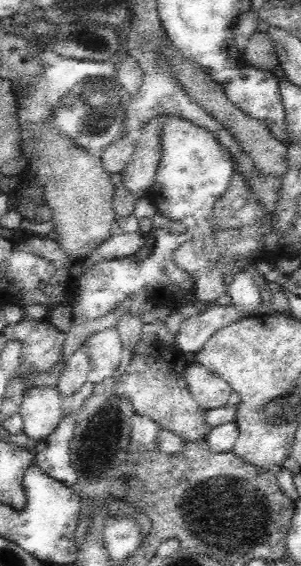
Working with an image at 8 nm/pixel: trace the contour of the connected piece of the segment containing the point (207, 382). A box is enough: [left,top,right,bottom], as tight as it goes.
[185,361,232,410]

